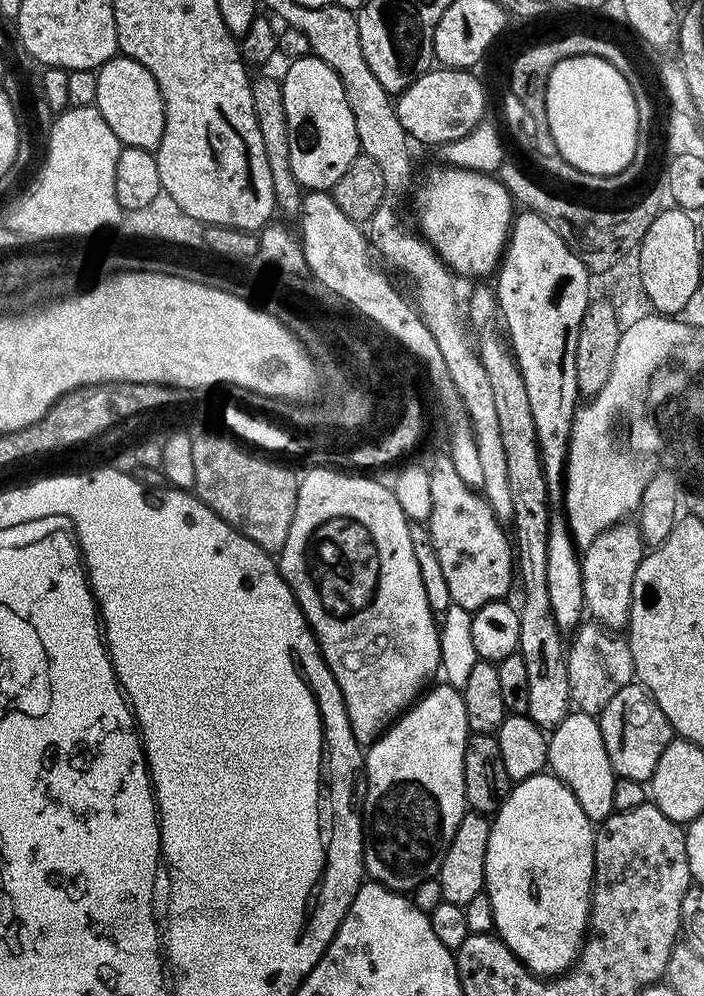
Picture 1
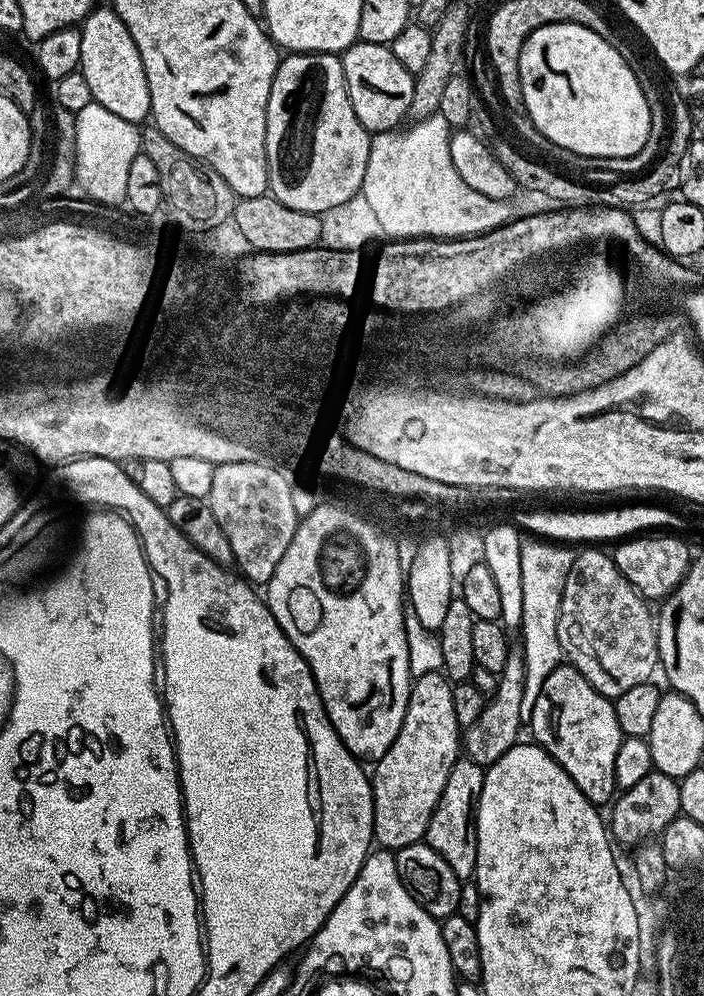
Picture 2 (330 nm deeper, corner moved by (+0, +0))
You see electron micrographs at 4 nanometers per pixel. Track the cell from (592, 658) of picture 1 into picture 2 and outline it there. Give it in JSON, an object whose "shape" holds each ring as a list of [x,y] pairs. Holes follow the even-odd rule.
{"shape":[[[588,546],[585,552],[582,550],[576,552],[574,562],[570,566],[570,574],[566,574],[566,586],[562,590],[562,602],[560,603],[560,613],[558,614],[558,642],[560,649],[564,652],[567,663],[571,664],[586,678],[586,682],[590,682],[590,686],[594,686],[594,690],[598,690],[604,696],[615,698],[618,694],[622,694],[625,690],[630,690],[639,684],[647,684],[653,679],[652,671],[657,671],[660,663],[660,655],[658,654],[658,642],[656,641],[656,626],[654,623],[654,612],[650,609],[649,601],[645,600],[636,592],[636,587],[624,577],[622,570],[618,570],[618,566],[613,562],[611,555],[607,551],[599,552],[599,547]]]}

